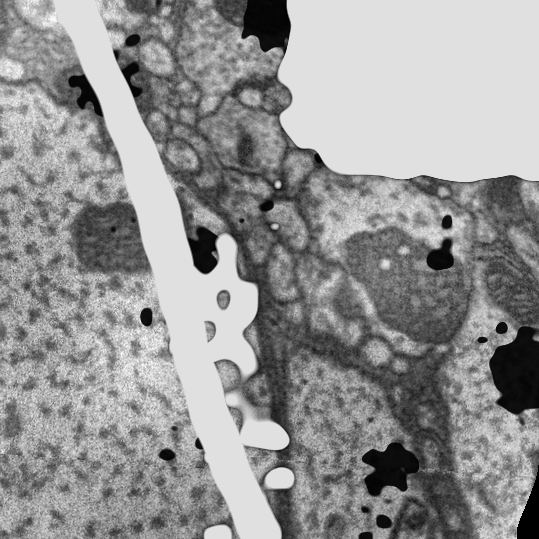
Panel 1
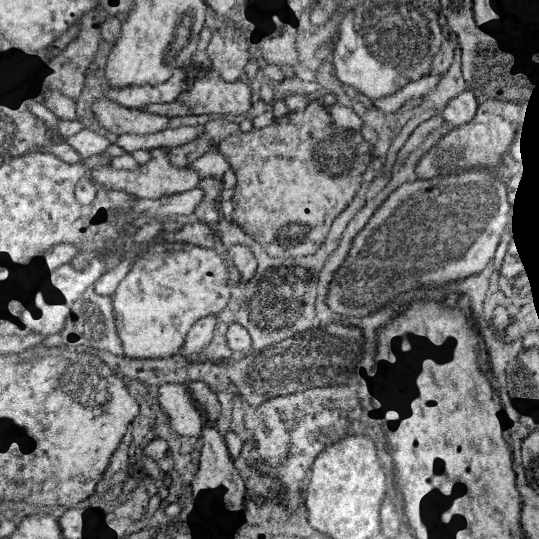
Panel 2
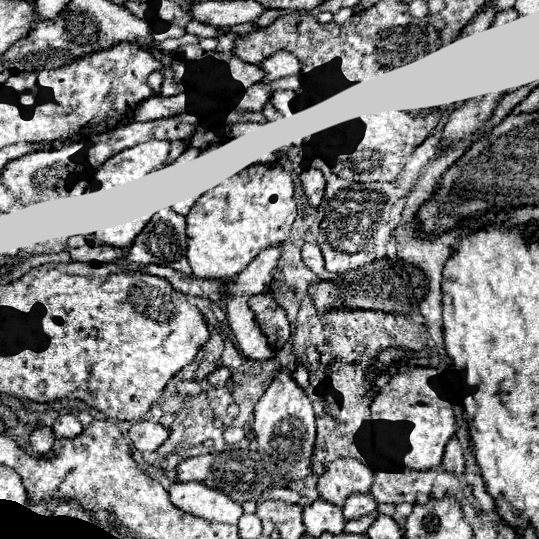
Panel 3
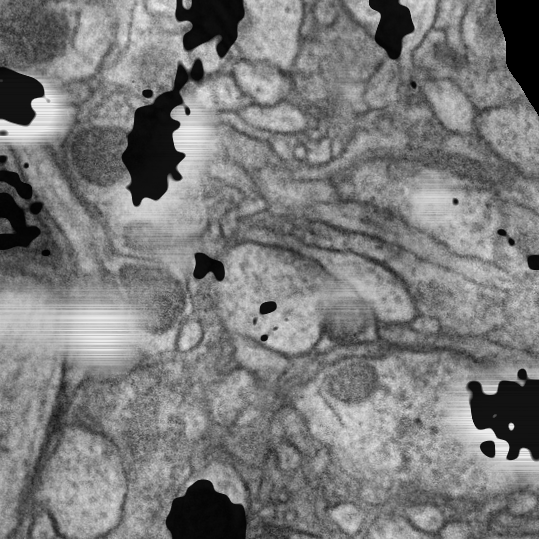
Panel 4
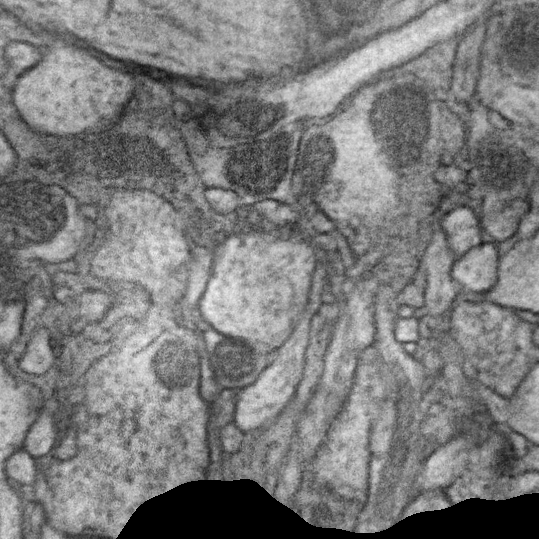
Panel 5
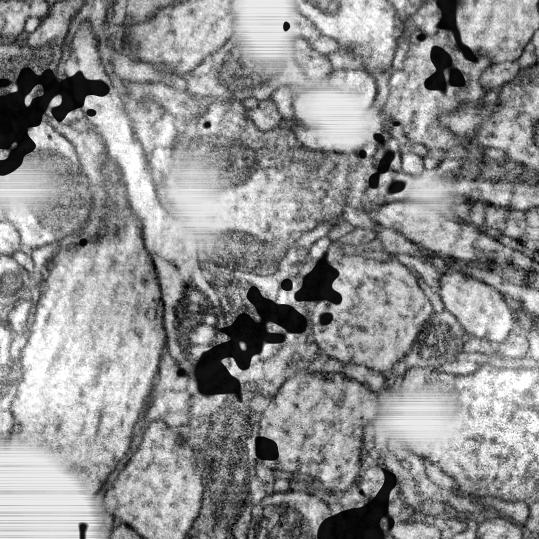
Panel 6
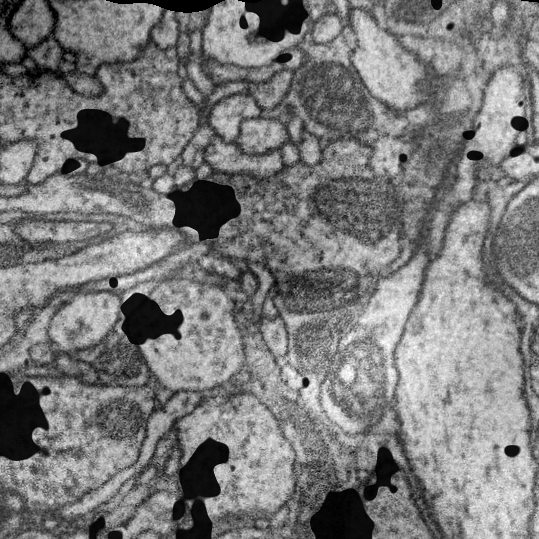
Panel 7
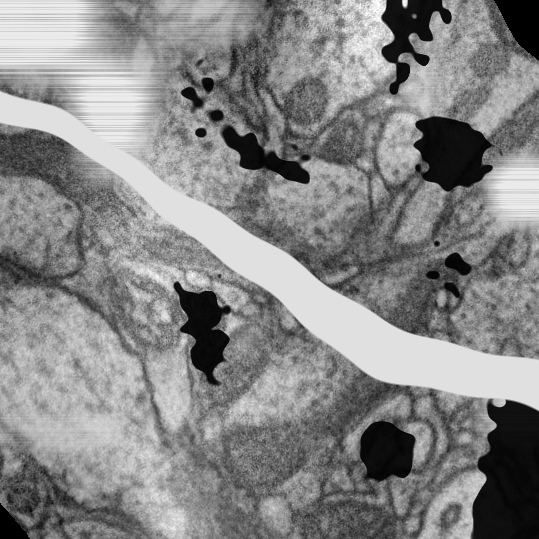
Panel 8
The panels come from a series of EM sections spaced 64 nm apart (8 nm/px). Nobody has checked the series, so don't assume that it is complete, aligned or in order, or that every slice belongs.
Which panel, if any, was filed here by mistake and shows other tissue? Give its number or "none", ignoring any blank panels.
1

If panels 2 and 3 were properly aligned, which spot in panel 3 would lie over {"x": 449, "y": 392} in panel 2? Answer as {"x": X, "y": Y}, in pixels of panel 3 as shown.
{"x": 523, "y": 341}

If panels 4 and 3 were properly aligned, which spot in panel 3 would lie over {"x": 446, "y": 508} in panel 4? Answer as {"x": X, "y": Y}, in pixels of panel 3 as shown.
{"x": 48, "y": 413}

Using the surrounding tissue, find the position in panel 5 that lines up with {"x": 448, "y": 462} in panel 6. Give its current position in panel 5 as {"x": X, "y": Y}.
{"x": 112, "y": 378}

